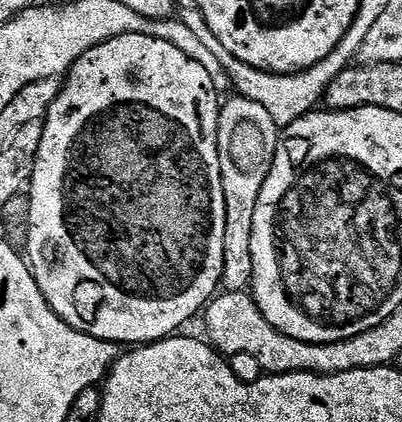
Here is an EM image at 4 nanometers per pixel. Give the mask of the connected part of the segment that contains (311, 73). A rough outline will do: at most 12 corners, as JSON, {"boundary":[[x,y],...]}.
{"boundary":[[228,62],[238,94],[279,129],[320,100],[336,72],[316,65],[293,75]]}

